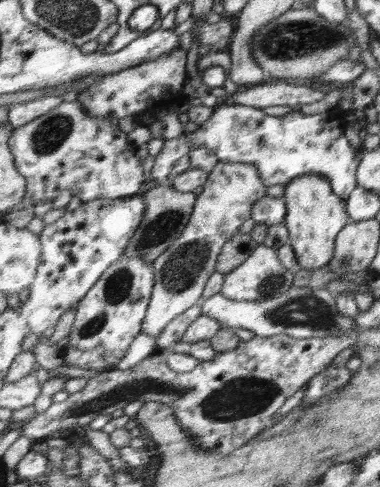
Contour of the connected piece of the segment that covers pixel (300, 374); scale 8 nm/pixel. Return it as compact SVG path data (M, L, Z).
M350 329L344 335L326 338L297 339L286 333L277 334L274 337L254 335L248 341L240 341L234 350L217 353L212 360L206 362L199 361L190 373L172 370L167 364L167 358L160 352L155 352L132 368L98 372L96 377L83 385L82 390L70 393L63 402L52 403L44 412L36 412L32 420L23 421L22 434L31 438L39 446L56 430L70 429L72 431L76 426L87 426L99 414L114 414L116 410L124 408L128 402L141 400L170 405L176 413L176 418L179 418L180 425L192 434L192 441L196 441L196 449L212 449L220 454L235 452L236 449L252 440L252 437L270 426L274 414L290 396L298 390L303 390L307 382L316 376L316 373L322 373L342 350L350 349L356 340L356 334L358 331Z

